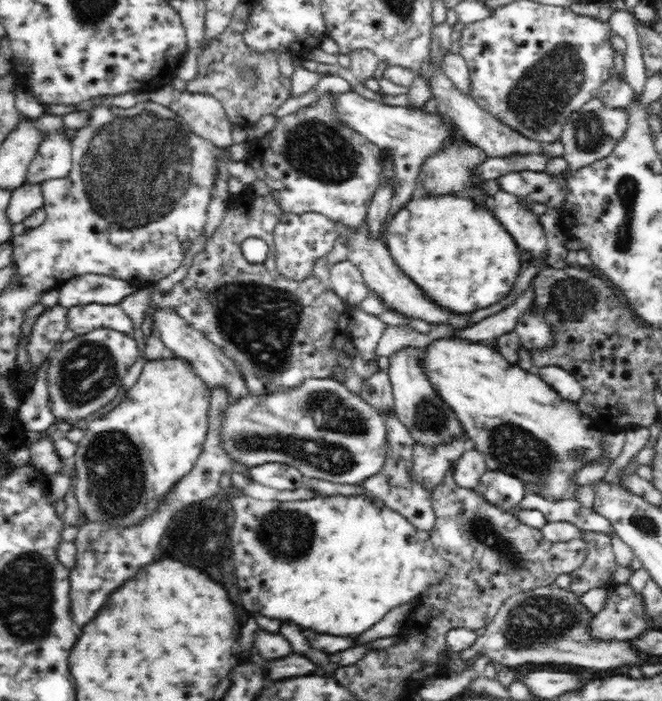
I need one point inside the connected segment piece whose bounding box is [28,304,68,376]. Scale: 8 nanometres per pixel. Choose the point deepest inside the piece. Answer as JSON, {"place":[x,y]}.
{"place":[47,330]}

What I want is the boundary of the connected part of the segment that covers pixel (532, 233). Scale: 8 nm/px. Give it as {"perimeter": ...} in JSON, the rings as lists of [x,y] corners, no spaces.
{"perimeter":[[[499,189],[492,202],[492,213],[516,239],[520,249],[540,258],[546,250],[546,234],[540,216],[532,212],[532,201],[520,199],[514,193]]]}

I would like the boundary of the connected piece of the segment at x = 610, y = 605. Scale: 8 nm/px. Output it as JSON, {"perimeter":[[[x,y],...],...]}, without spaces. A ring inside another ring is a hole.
{"perimeter":[[[625,583],[609,594],[606,606],[590,618],[586,633],[600,640],[633,640],[645,632],[642,599]]]}

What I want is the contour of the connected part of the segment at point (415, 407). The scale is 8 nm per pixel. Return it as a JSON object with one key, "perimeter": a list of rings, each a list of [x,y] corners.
{"perimeter":[[[406,346],[388,356],[388,378],[392,387],[393,408],[400,420],[408,427],[415,442],[436,444],[442,440],[450,440],[454,434],[460,434],[463,428],[450,405],[437,392],[429,375],[425,361],[427,348]]]}

